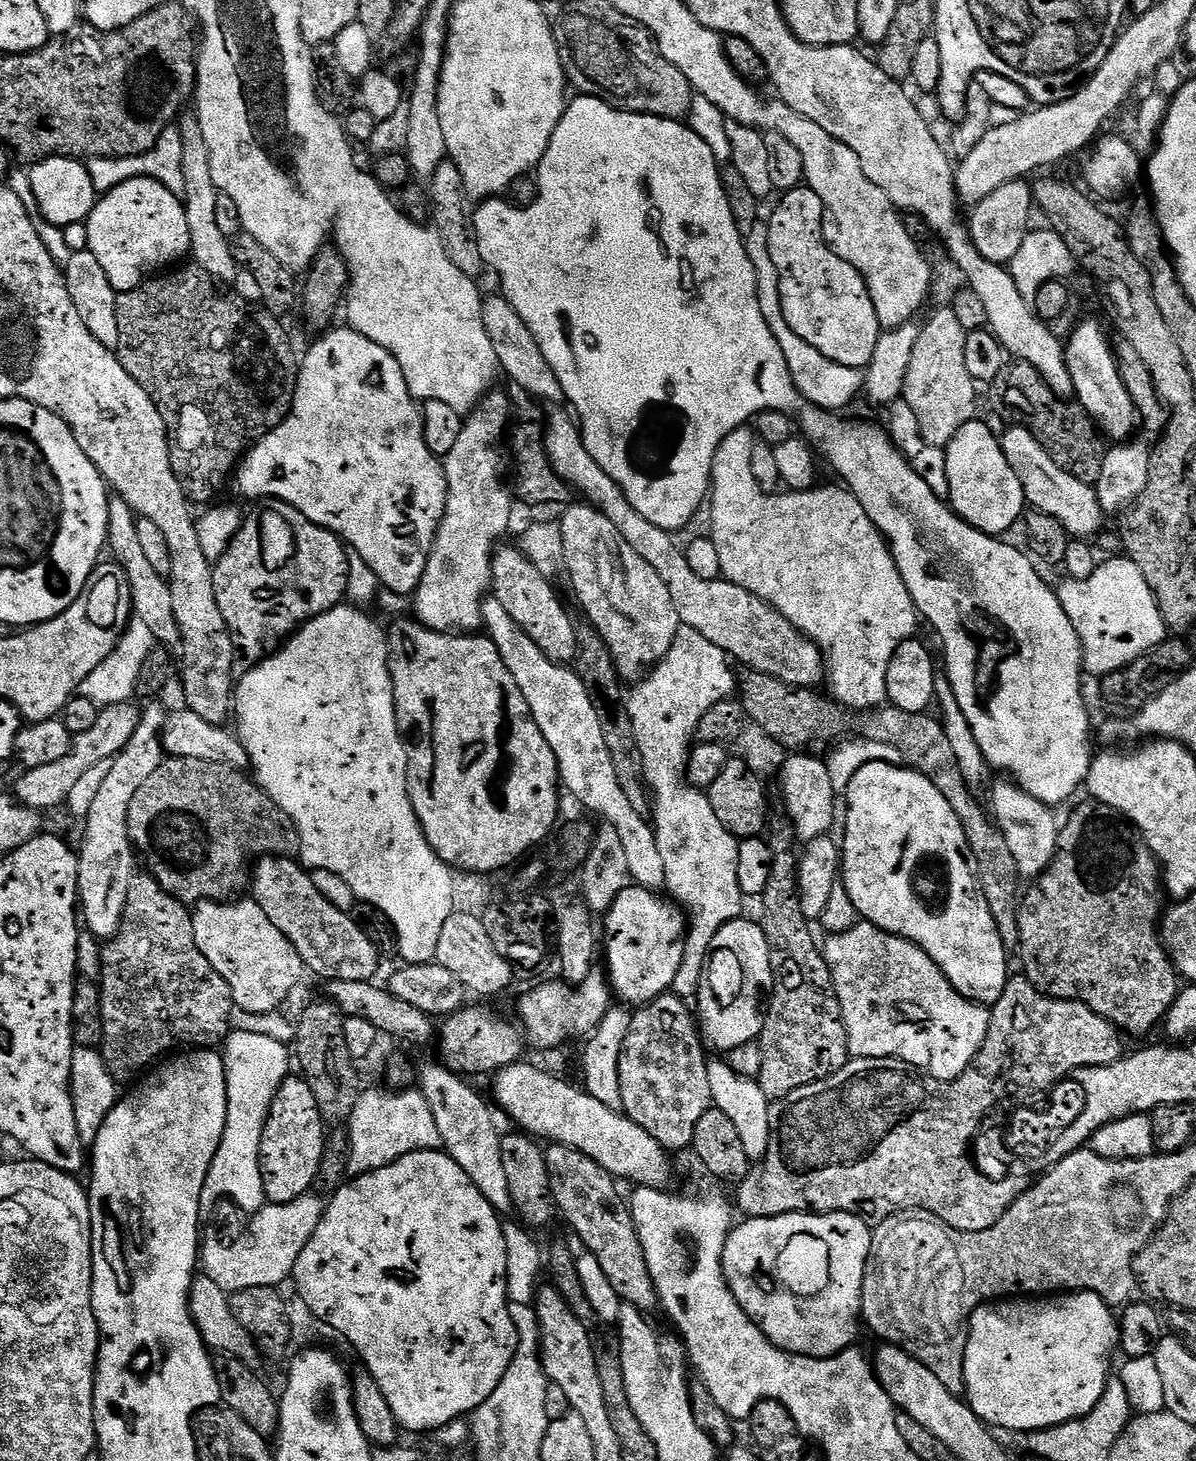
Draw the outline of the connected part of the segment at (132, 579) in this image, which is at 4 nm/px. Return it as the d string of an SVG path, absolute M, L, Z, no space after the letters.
M113 495L108 502L108 548L115 563L123 569L131 586L132 607L135 617L146 623L159 645L176 647L182 642L180 627L174 617L174 602L165 577L162 577L148 561L138 541L137 515L122 497Z

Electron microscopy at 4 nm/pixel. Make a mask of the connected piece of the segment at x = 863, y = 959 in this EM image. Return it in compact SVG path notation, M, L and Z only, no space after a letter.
M857 922L845 933L829 935L826 940L822 951L840 1003L840 1016L846 1026L849 1057L893 1056L909 1064L917 1073L925 1072L925 1077L941 1082L956 1080L966 1071L982 1042L986 1042L989 1009L985 1005L975 1004L958 994L939 966L917 944L891 936L870 923Z

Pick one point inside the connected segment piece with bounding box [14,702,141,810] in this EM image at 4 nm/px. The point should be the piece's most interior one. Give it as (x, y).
(43, 787)

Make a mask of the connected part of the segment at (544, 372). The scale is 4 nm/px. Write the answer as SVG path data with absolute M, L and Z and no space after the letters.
M502 294L483 297L482 321L486 328L486 335L498 356L500 372L508 375L518 387L540 400L545 400L548 406L556 406L564 400L564 391L554 374L550 370L550 362L542 358L542 350L538 350L538 342L534 334L530 334L530 326L518 318L518 310L510 306L510 302Z

